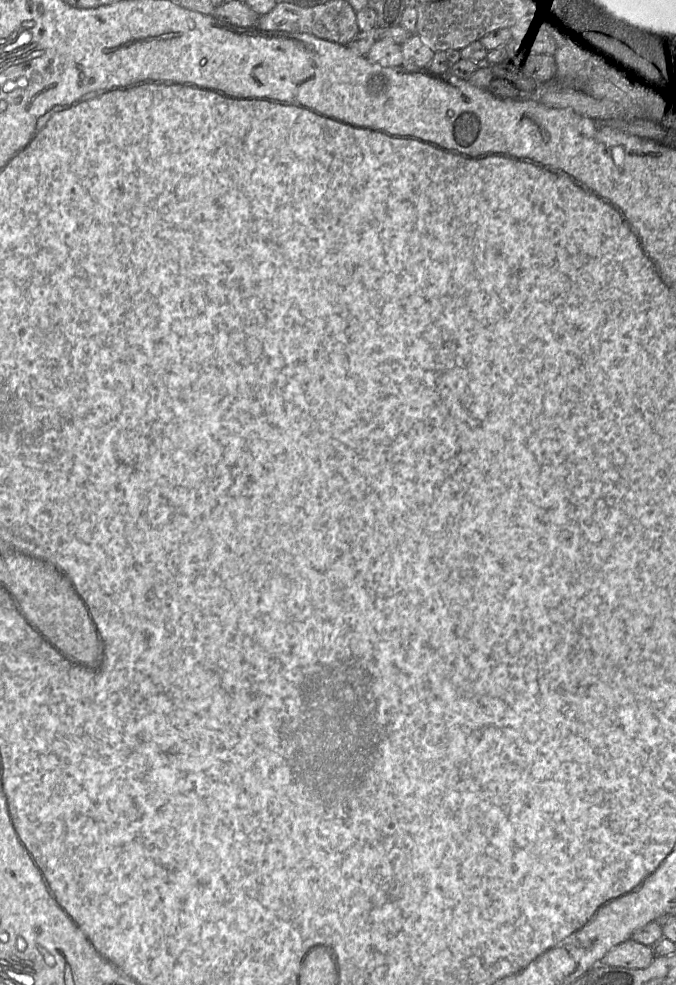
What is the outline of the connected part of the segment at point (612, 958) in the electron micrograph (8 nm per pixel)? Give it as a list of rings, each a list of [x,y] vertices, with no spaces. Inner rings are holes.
[[[632,938],[614,946],[599,961],[607,966],[625,968],[646,968],[655,954],[651,946],[639,943]]]

